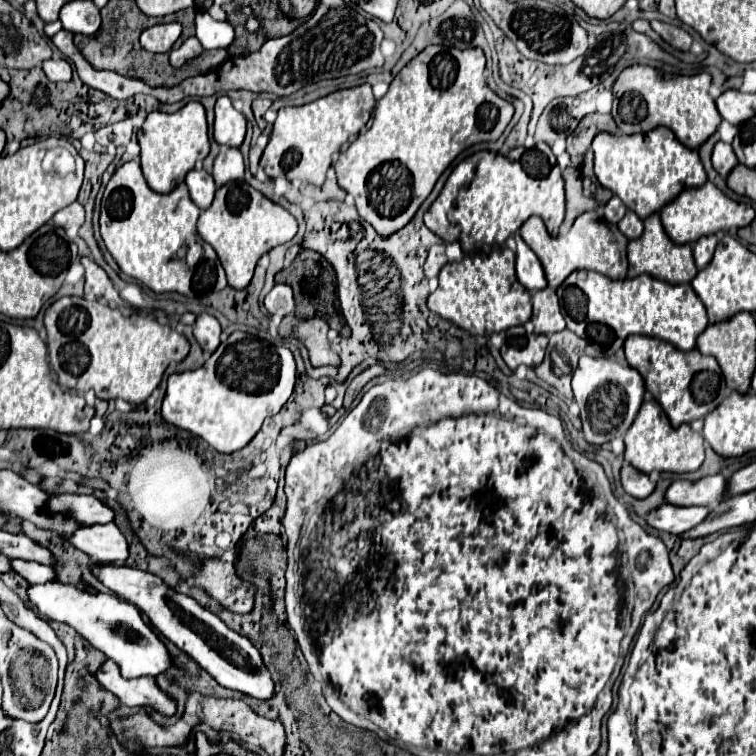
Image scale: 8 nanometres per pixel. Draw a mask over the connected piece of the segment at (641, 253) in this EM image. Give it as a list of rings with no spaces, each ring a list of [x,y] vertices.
[[[653,213],[651,217],[645,219],[645,231],[639,239],[629,241],[627,255],[629,255],[629,277],[637,277],[641,273],[647,273],[647,275],[657,277],[661,281],[677,285],[677,283],[691,283],[693,277],[697,275],[691,245],[673,243],[661,225],[659,213]]]

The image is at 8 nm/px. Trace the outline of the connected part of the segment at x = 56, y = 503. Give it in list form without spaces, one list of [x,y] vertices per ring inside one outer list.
[[[51,495],[49,513],[63,511],[67,511],[67,515],[71,515],[81,525],[115,521],[115,511],[93,495]]]

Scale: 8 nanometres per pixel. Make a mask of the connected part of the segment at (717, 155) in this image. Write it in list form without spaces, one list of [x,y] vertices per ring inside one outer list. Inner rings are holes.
[[[717,141],[713,147],[713,167],[725,179],[729,171],[737,165],[737,157],[733,155],[733,147],[729,143]]]

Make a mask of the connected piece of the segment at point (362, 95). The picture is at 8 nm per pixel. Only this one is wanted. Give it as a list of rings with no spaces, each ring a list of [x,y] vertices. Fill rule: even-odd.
[[[363,83],[359,87],[335,91],[327,97],[321,97],[301,107],[279,109],[271,139],[261,157],[261,167],[273,179],[283,175],[289,181],[303,179],[313,185],[323,185],[325,173],[333,163],[333,153],[339,151],[341,145],[349,141],[349,135],[355,135],[365,127],[375,105],[371,85]]]

